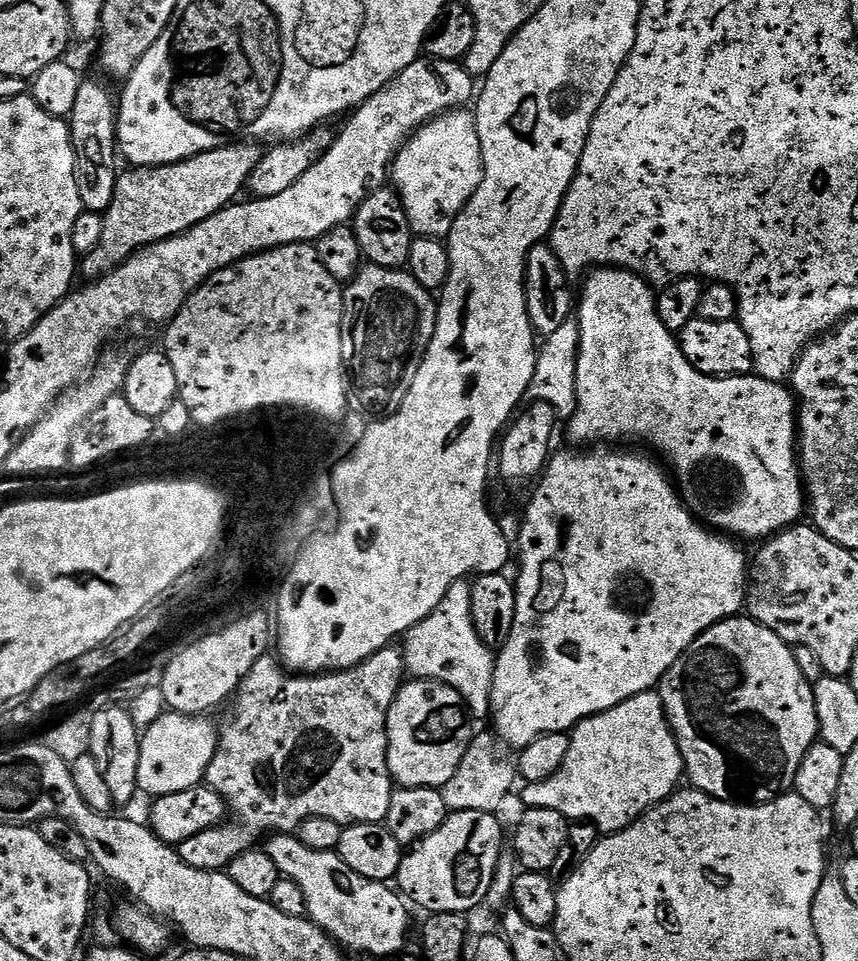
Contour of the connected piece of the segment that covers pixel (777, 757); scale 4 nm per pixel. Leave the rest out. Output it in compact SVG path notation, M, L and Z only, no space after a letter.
M733 618L721 620L712 628L707 628L689 648L680 655L678 662L670 666L663 680L658 685L658 691L664 703L664 712L668 716L668 724L672 728L674 738L678 742L678 750L684 759L684 771L687 779L692 779L691 787L698 792L704 792L707 796L713 796L715 800L725 800L731 804L769 804L777 800L779 796L791 793L796 783L798 766L806 754L806 750L817 743L820 727L818 726L818 714L816 703L812 693L813 685L808 683L802 670L798 670L795 651L774 630L766 630L757 620L751 618Z

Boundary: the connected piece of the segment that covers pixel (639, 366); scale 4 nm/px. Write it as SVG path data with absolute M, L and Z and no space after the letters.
M597 266L587 273L586 279L588 281L584 284L584 293L581 296L579 293L578 296L580 353L576 355L576 412L566 424L569 438L577 440L580 443L577 445L580 446L596 446L601 442L608 442L604 440L645 440L646 443L653 444L660 451L659 459L674 473L675 483L688 511L701 524L725 537L735 538L740 542L745 542L744 540L763 542L775 536L777 532L793 527L806 512L806 497L798 467L798 404L793 393L783 383L763 380L755 374L707 376L694 370L694 366L686 362L677 337L670 330L666 330L666 326L662 326L662 318L658 318L656 309L656 296L643 276L638 276L627 268Z

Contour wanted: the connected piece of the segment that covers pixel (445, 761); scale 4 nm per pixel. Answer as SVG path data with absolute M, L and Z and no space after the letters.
M415 678L401 683L398 694L390 706L390 714L388 715L388 769L390 770L393 781L402 788L441 789L444 784L450 781L450 778L453 778L454 772L458 768L458 764L462 760L463 755L466 754L466 750L472 742L474 728L471 728L471 726L468 725L468 720L470 721L470 716L464 707L464 699L461 698L461 696L459 696L450 686L440 684L436 680L417 680Z

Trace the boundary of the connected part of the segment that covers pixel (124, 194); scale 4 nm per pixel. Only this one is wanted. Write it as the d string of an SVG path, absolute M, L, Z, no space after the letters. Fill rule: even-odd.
M233 142L180 163L162 167L131 167L116 178L114 197L102 214L102 234L94 250L81 257L78 270L84 280L100 279L144 247L178 236L228 207L245 189L248 178L261 161L264 150L258 144Z

